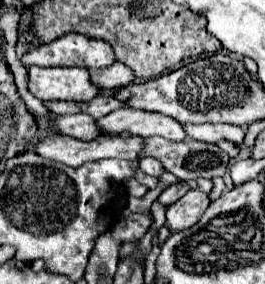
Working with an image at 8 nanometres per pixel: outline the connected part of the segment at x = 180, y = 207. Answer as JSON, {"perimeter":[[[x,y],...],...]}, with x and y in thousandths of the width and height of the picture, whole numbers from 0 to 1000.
{"perimeter":[[[713,669],[691,697],[630,732],[630,782],[623,796],[638,817],[683,817],[713,796],[743,789],[766,746],[789,732],[789,690],[758,669]]]}

